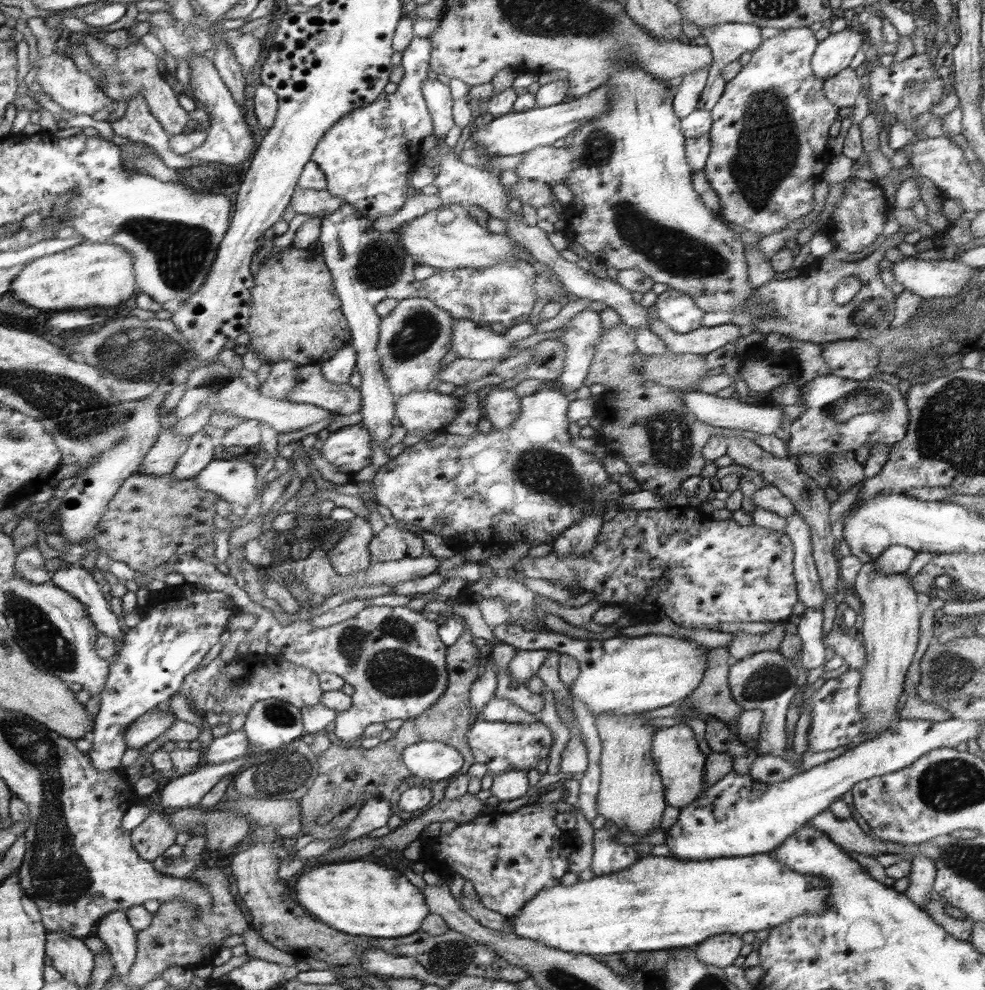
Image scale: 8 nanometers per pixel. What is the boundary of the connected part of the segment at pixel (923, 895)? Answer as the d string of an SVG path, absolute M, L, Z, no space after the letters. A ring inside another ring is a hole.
M918 853L913 856L911 863L912 870L908 876L910 885L908 885L904 894L925 910L925 906L928 903L934 902L934 900L928 899L928 893L935 884L937 868L930 857Z

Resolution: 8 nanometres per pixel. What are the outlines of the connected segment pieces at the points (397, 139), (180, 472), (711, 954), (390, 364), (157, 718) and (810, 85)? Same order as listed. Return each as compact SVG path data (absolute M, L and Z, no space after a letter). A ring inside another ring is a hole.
M413 38L402 51L401 65L405 73L396 91L387 94L384 100L377 99L342 117L314 149L313 161L327 178L326 191L347 205L352 204L372 221L392 216L404 206L412 156L420 150L422 140L434 132L433 116L421 90L421 82L432 68L432 52L433 43L429 38Z
M203 430L193 434L190 439L189 448L180 457L176 468L173 470L174 480L190 480L196 478L211 460L214 460L214 446L217 441Z
M716 934L695 946L698 960L707 965L724 968L740 956L742 939L737 934Z
M407 298L401 299L398 306L386 318L382 318L379 326L378 351L379 365L384 376L387 378L387 385L390 392L397 398L411 392L424 392L425 390L436 391L436 386L442 382L450 382L456 387L465 386L469 382L480 380L493 372L493 368L498 364L498 360L479 361L459 357L448 364L446 368L440 366L444 354L450 350L450 342L453 342L453 327L455 318L450 316L443 308L436 306L436 303L429 298Z
M152 708L132 723L124 733L127 748L140 750L162 737L177 720L170 709L160 712L158 708Z
M810 27L784 29L779 34L769 39L764 39L762 44L752 53L751 60L741 68L741 71L730 82L723 84L724 90L722 96L717 105L711 110L713 120L709 132L711 151L703 171L710 181L712 190L716 191L716 195L718 195L721 205L719 216L726 223L742 226L746 231L767 236L786 230L790 226L790 222L806 217L816 207L814 184L822 180L821 174L824 172L824 168L826 168L826 163L833 156L827 145L827 139L830 136L828 130L833 122L840 119L838 115L839 108L826 98L823 91L823 82L814 76L812 70L811 58L818 43L819 41L814 37L814 31Z

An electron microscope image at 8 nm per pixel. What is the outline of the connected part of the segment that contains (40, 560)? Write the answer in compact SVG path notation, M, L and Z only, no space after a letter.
M28 545L19 550L15 560L17 577L25 578L34 584L53 584L53 578L44 565L46 559L36 545Z

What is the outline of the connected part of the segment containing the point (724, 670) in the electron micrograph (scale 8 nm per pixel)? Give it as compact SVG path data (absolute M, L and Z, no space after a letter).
M726 647L712 648L706 656L707 668L702 683L686 701L702 716L714 715L724 724L737 722L744 709L732 699L728 685L732 656Z

